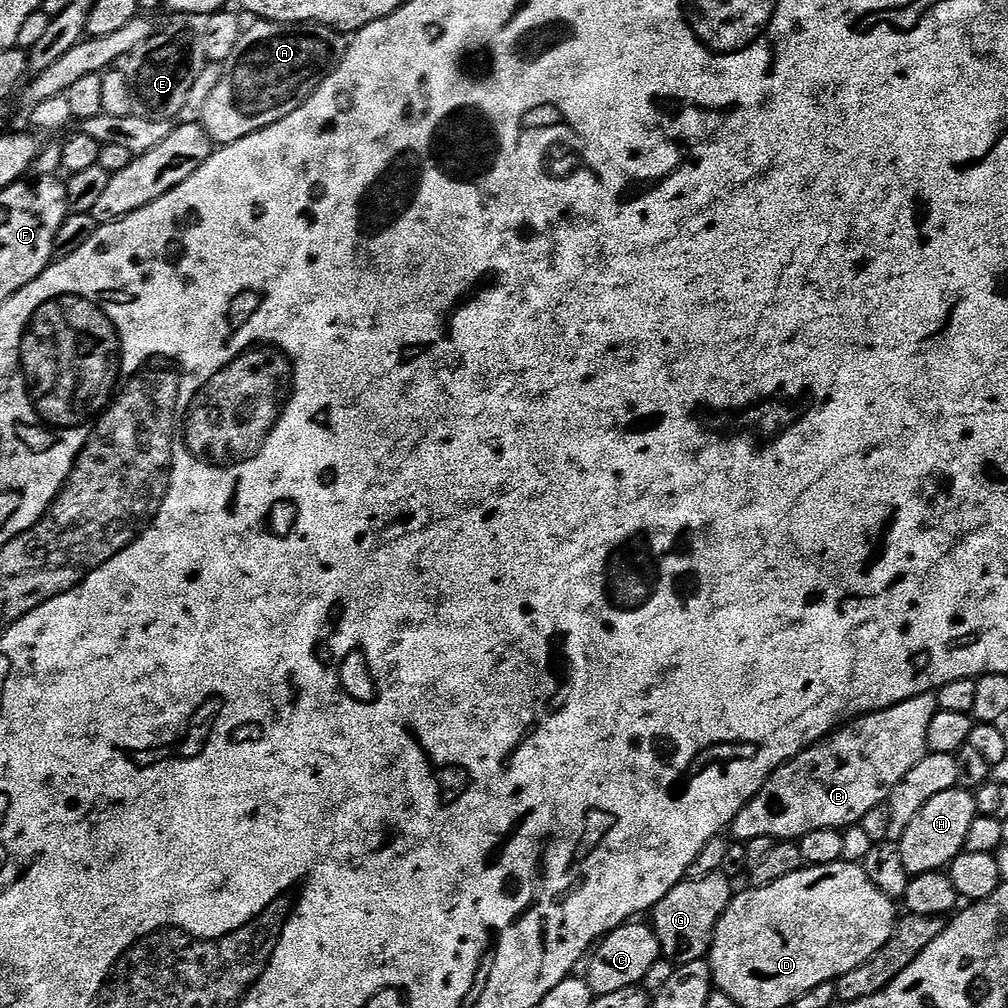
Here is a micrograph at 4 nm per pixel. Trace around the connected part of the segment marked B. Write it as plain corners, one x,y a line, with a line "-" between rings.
927,692
880,712
869,712
867,716
849,720
831,736
825,736
777,768
758,795
732,821
731,835
743,842
763,836
771,836
776,842
796,842
810,834
810,830
843,830
859,825
863,821
860,819
870,815
879,804
881,807
892,795
894,786
898,786
898,782
902,782
902,778
906,778
906,774
910,774
910,770
928,755
928,731
937,711
935,695

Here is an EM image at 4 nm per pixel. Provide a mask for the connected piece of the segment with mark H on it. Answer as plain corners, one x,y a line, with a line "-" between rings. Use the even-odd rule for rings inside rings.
957,786
942,790
942,794
930,798
930,802
926,802
926,806
914,814
910,826
906,826
898,841
902,850
902,863
906,865
909,877
947,869
952,860
964,851
966,834
977,814
976,797
969,789

